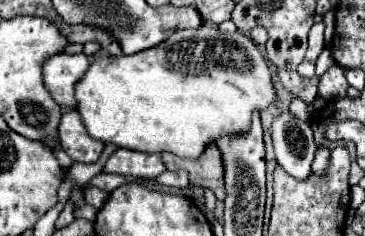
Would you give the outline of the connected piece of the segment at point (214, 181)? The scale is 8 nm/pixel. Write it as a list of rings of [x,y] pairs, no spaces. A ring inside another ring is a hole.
[[[209,145],[199,159],[181,159],[171,153],[161,153],[163,163],[169,171],[185,169],[189,171],[189,181],[211,189],[219,201],[225,199],[225,171],[221,161],[221,151],[215,145]]]

